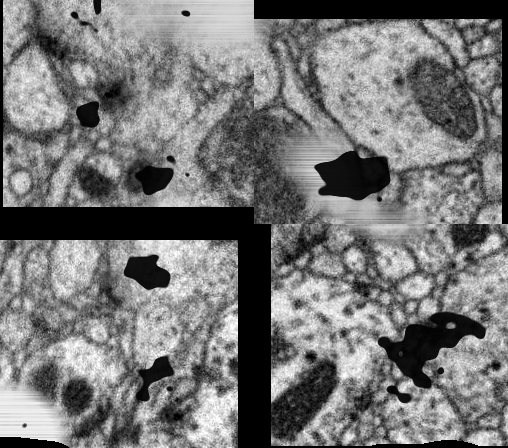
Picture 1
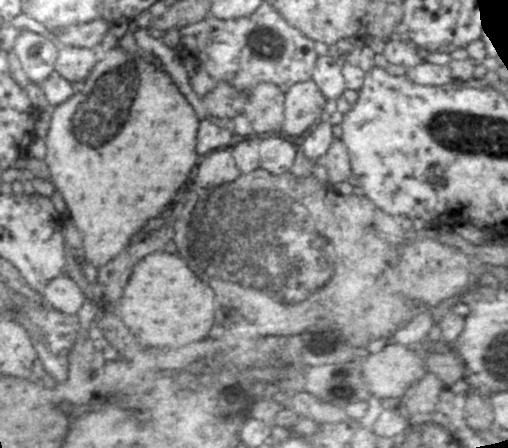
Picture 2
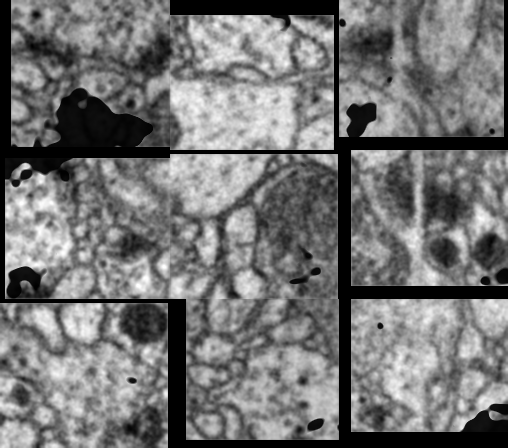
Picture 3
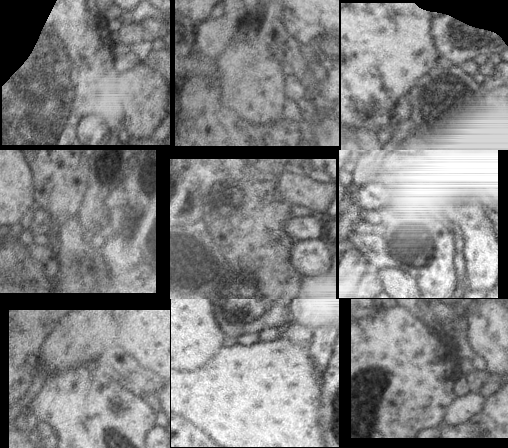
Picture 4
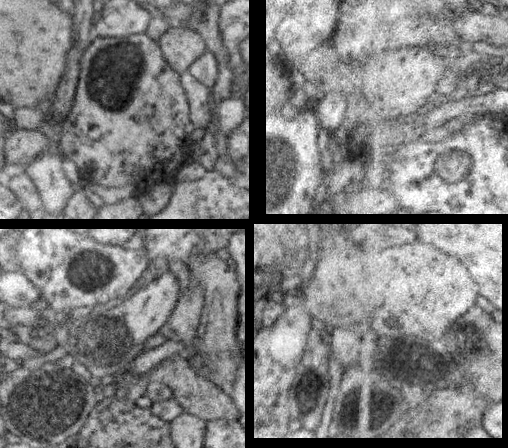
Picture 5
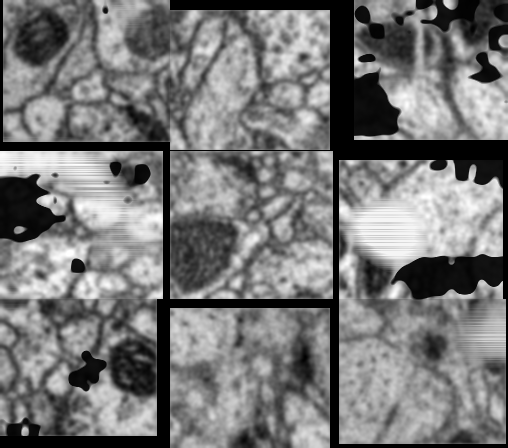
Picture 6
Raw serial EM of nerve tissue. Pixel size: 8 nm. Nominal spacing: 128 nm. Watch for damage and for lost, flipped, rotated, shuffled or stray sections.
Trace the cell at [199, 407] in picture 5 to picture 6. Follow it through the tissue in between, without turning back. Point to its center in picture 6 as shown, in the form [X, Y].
[80, 62]

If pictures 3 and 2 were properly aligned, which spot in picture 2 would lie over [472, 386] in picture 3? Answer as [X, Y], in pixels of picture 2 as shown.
[456, 321]

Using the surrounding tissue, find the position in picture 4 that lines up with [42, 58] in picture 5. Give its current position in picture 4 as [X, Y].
[281, 395]

